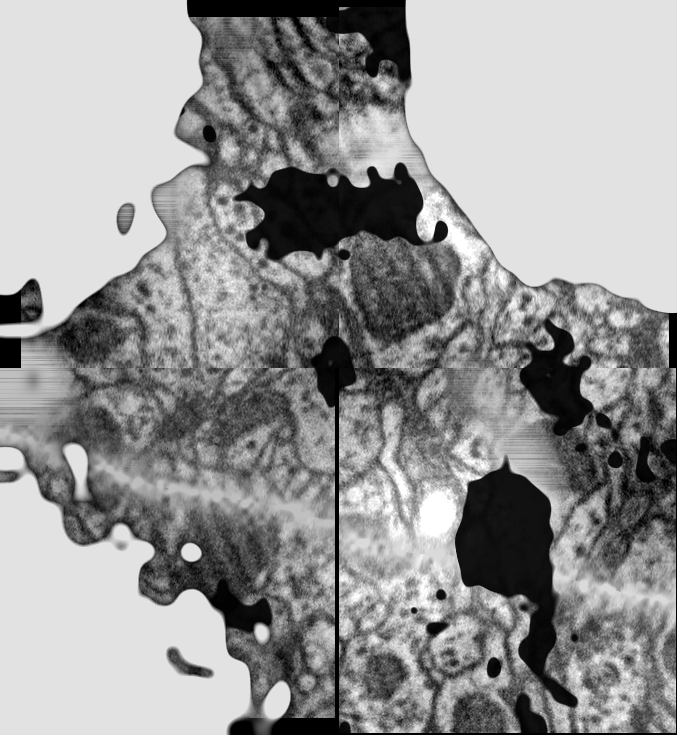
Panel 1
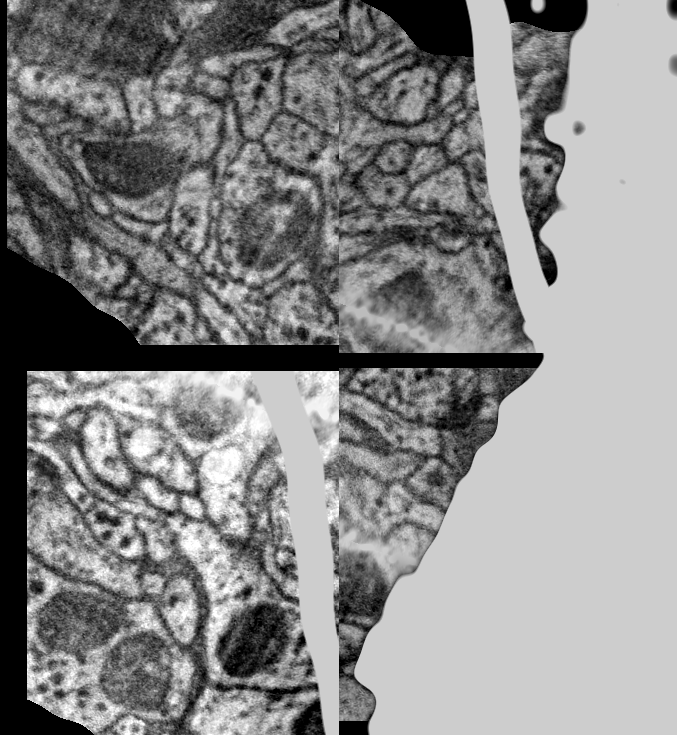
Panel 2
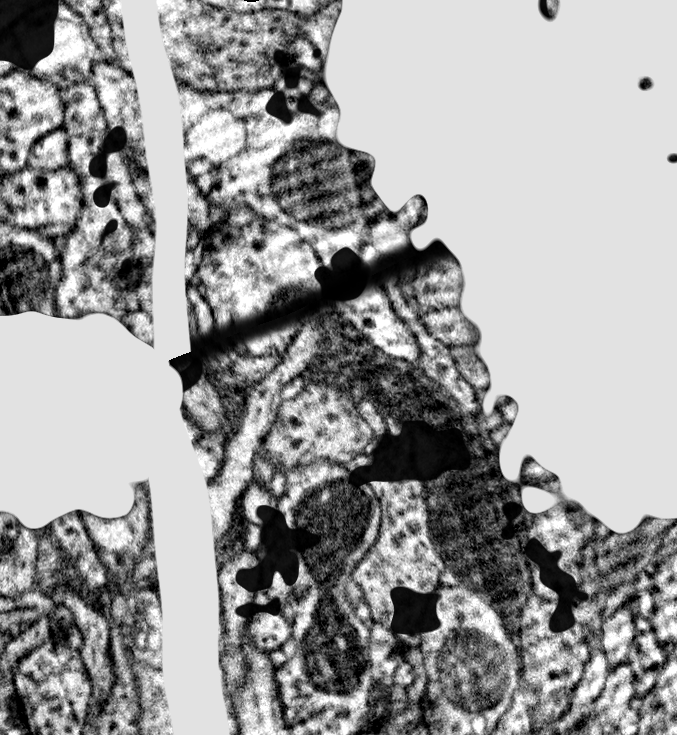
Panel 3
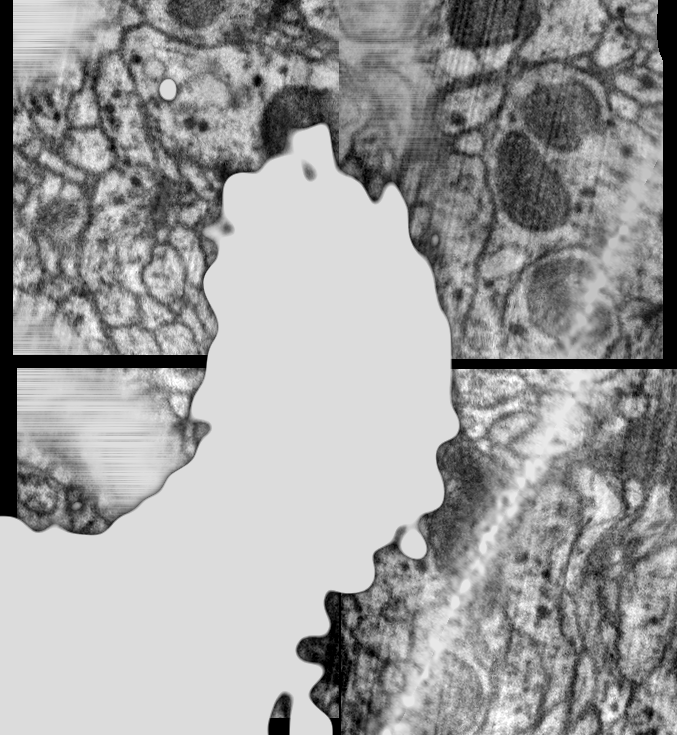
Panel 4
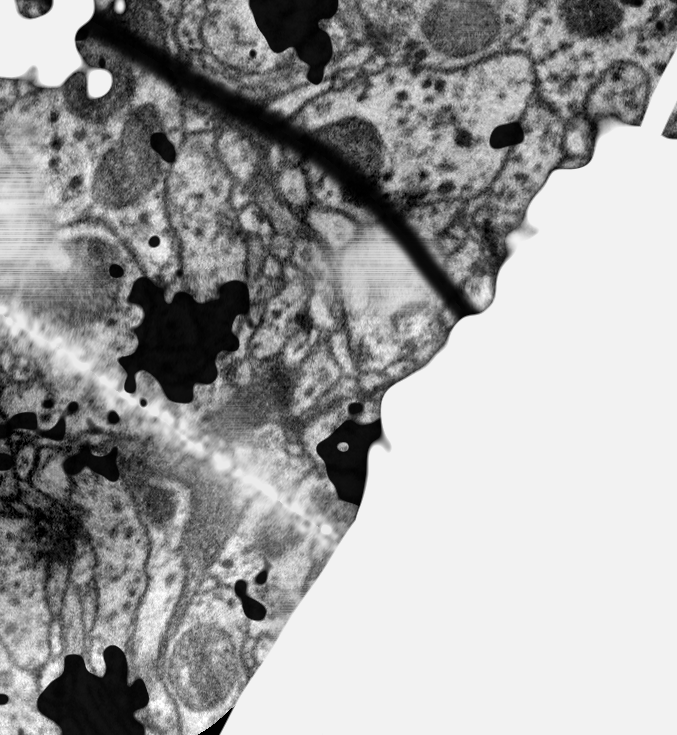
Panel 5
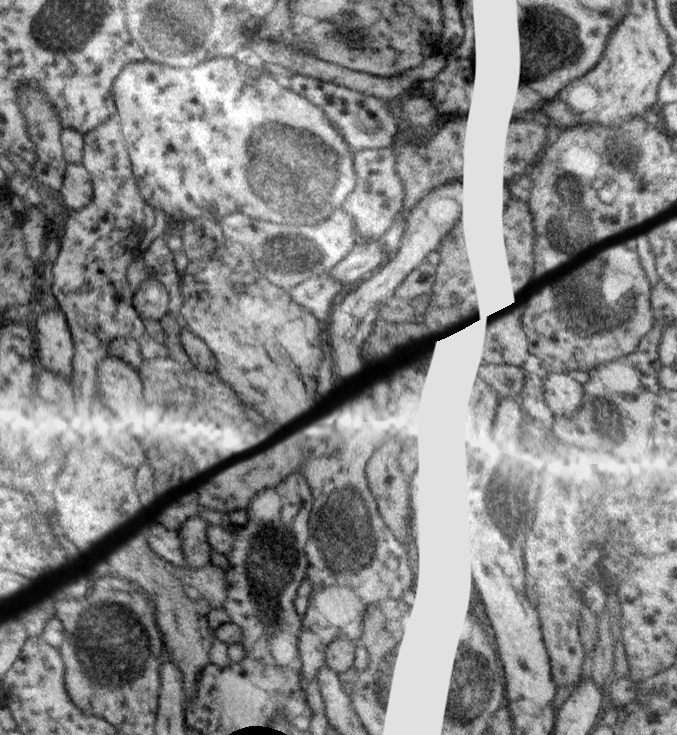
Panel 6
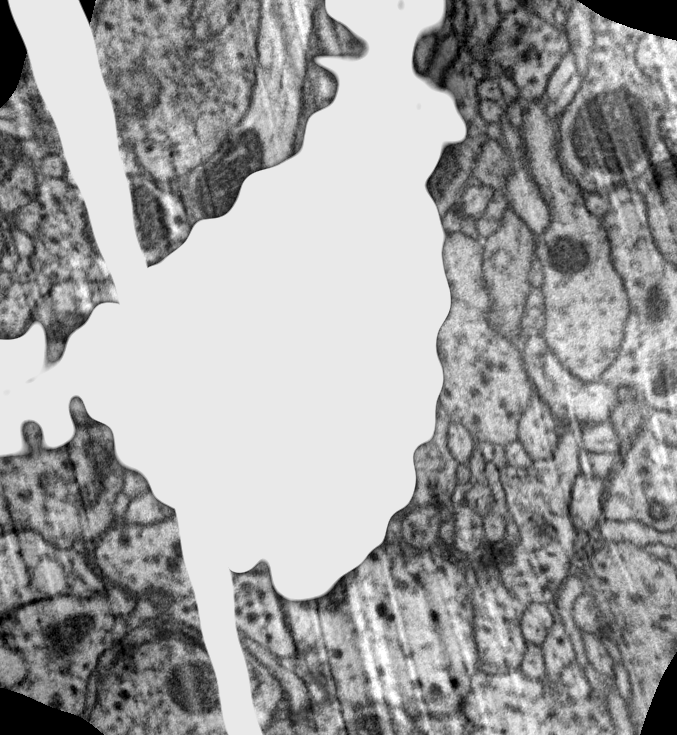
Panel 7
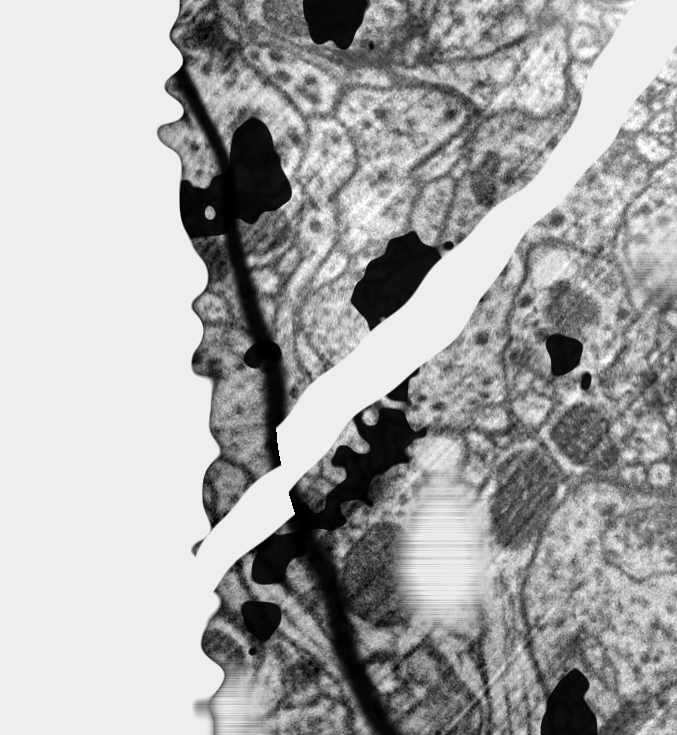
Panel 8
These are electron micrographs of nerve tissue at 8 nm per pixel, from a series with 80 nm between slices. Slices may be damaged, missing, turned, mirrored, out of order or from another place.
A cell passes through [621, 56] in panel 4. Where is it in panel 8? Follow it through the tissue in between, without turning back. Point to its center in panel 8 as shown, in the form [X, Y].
[584, 45]

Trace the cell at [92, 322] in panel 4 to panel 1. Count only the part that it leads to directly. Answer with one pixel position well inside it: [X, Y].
[604, 378]

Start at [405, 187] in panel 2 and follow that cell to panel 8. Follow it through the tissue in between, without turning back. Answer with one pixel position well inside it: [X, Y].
[220, 382]

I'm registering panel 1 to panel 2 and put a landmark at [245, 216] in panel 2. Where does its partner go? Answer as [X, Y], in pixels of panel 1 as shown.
[99, 367]

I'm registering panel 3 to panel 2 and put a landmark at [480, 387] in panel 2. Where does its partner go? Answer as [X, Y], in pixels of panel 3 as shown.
[29, 617]

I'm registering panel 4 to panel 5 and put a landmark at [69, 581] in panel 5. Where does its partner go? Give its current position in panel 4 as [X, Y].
[595, 604]

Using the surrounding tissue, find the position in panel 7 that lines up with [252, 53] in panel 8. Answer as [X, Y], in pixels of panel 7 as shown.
[291, 647]

